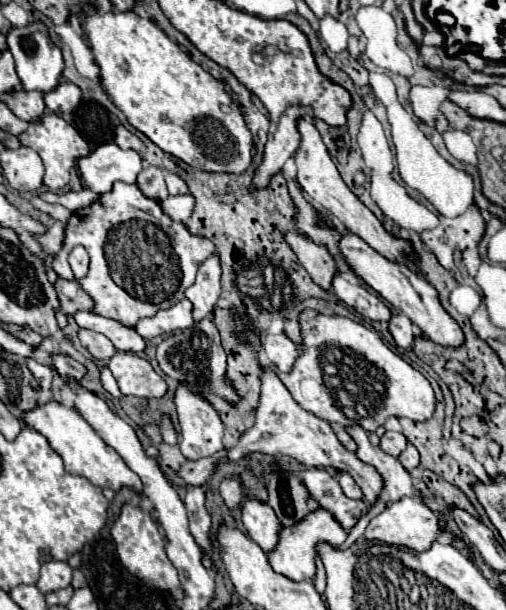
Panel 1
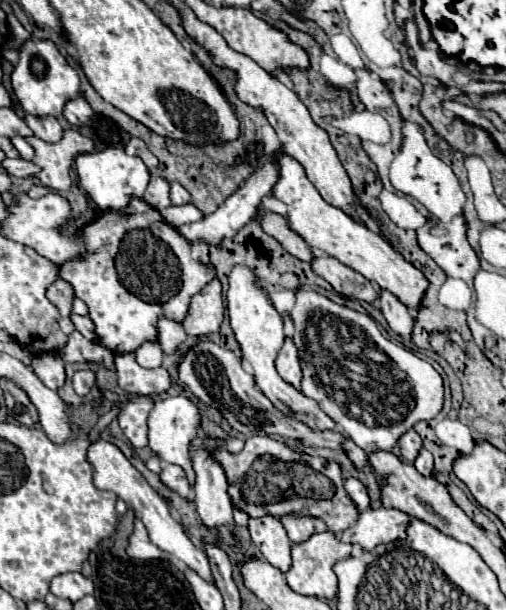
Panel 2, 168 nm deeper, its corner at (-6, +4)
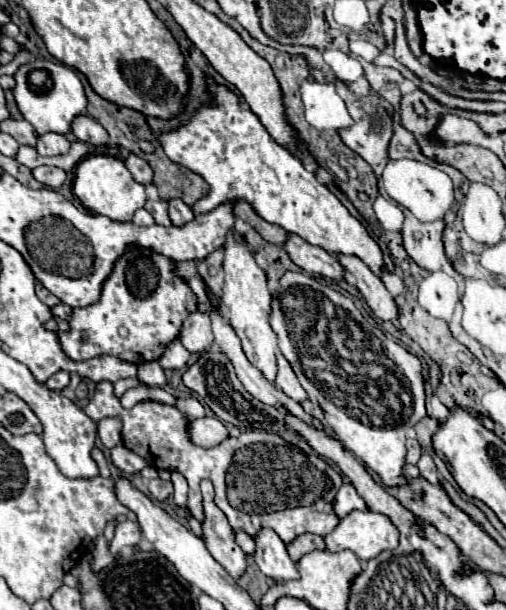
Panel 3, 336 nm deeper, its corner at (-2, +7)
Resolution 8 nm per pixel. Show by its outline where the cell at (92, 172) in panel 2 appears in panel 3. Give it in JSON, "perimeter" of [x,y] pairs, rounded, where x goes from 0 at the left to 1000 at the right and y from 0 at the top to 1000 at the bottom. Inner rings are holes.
{"perimeter":[[[217,254],[166,257],[150,270],[142,313],[170,343],[209,352],[221,362],[261,362],[265,346],[273,339],[285,339],[285,333],[289,333],[289,307],[281,300],[265,300],[265,290],[257,287],[245,264],[217,257]]]}

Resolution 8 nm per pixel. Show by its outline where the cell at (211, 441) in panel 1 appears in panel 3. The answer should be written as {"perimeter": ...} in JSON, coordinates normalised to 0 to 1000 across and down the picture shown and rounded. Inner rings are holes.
{"perimeter":[[[403,785],[399,795],[399,825],[403,825],[403,851],[399,851],[399,877],[419,913],[462,946],[470,949],[486,933],[486,907],[462,884],[462,870],[455,870],[455,857],[447,857],[447,844],[431,838],[423,825],[423,795],[415,785]]]}

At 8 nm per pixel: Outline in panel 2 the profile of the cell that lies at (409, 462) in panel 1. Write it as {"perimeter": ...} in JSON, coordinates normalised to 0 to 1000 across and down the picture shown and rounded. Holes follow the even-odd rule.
{"perimeter":[[[842,734],[830,738],[830,748],[822,751],[818,764],[822,764],[822,770],[834,780],[858,780],[858,751],[854,751],[854,744]]]}

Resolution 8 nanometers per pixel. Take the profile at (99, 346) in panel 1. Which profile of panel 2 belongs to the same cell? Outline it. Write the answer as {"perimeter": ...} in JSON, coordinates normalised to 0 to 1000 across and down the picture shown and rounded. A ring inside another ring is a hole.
{"perimeter":[[[138,515],[138,525],[146,528],[146,534],[150,534],[150,541],[162,548],[162,551],[170,551],[174,557],[178,554],[186,554],[186,531],[178,528],[178,521],[174,518],[154,518],[154,515]]]}

